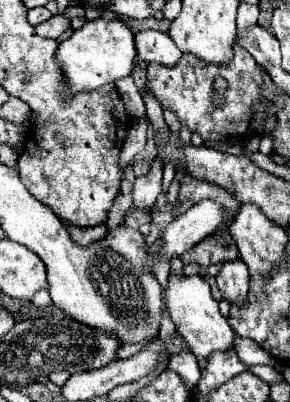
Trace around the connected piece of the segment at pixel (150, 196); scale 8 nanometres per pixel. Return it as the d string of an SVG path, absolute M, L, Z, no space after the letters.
M155 158L153 166L149 168L149 174L139 176L133 184L133 198L135 210L143 210L143 208L151 208L161 192L161 178L163 178L163 160Z

